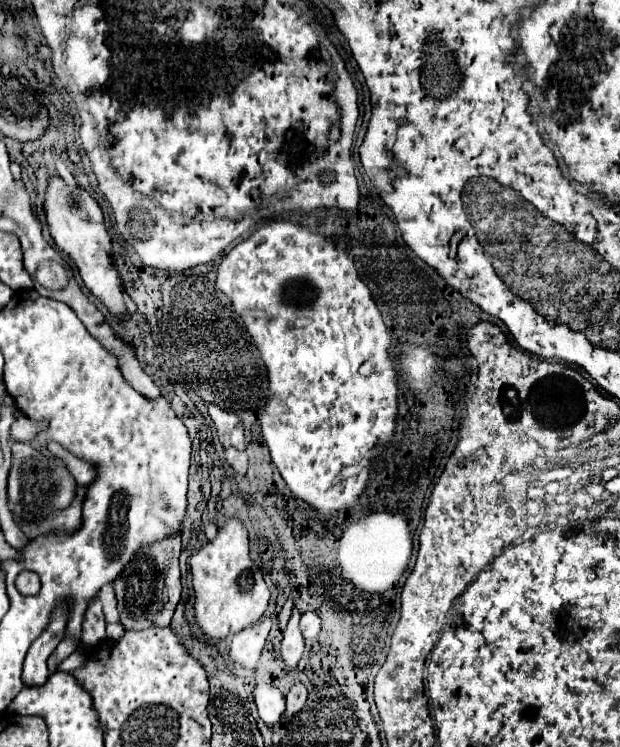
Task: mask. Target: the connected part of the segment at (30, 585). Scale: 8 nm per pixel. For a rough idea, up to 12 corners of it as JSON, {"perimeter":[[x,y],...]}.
{"perimeter":[[27,570],[15,584],[24,596],[34,596],[41,588],[39,576]]}

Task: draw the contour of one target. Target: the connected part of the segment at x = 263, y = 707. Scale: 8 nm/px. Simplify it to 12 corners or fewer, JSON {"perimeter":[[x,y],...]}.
{"perimeter":[[257,684],[253,700],[267,726],[285,712],[283,694],[275,686]]}

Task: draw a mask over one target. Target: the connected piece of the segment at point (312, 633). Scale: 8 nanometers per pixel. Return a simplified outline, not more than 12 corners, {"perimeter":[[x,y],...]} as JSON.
{"perimeter":[[303,612],[299,628],[305,640],[317,638],[321,620],[315,612]]}

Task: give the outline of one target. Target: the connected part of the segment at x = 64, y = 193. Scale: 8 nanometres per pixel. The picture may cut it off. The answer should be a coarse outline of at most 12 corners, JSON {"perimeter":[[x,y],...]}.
{"perimeter":[[49,178],[43,210],[59,250],[111,312],[127,302],[95,198]]}

